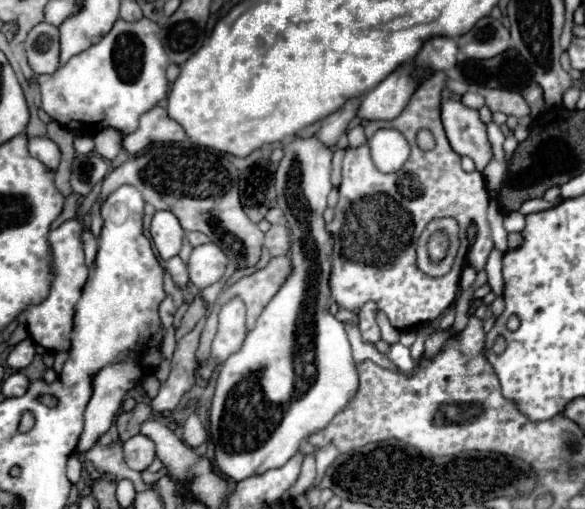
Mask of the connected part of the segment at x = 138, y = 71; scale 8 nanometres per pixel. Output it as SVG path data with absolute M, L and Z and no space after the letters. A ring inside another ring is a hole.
M118 18L112 30L98 44L70 58L70 62L58 68L54 74L38 76L38 84L42 90L42 110L76 136L96 136L100 130L108 126L122 132L124 136L132 134L138 128L140 116L154 108L162 98L166 98L168 92L166 80L168 58L166 52L162 50L158 32L160 26L148 18L140 18L136 22L126 22Z

